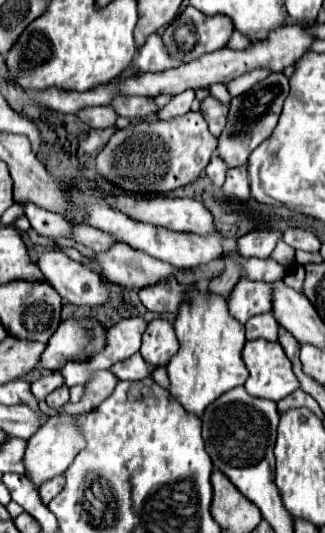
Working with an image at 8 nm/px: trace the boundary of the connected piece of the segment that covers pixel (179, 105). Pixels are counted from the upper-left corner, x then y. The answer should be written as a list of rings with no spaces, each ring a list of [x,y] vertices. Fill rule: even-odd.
[[[186,90],[182,94],[174,96],[172,102],[168,102],[162,110],[158,110],[156,112],[156,118],[158,120],[170,120],[170,118],[178,118],[178,116],[190,112],[192,100],[194,100],[194,90]]]

